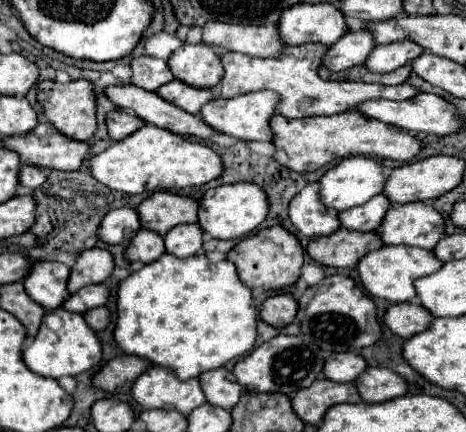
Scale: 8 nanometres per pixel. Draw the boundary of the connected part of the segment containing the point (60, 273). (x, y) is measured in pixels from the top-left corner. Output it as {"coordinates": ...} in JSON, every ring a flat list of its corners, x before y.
{"coordinates":[[39,261,33,265,33,273,29,273,29,277,25,279,25,291,47,311,59,309,71,295,67,291,69,273,71,269,63,263]]}

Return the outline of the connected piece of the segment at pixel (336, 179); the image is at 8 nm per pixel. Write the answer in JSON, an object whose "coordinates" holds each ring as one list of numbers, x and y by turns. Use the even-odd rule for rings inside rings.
{"coordinates":[[361,155,347,157,347,159,341,159,333,169,329,169,321,177,319,185,321,185,321,201,327,207,333,207,337,211,345,211,345,209,363,205,371,197,383,193,383,187,385,187,385,169,383,169,381,161,377,161,373,157,361,157]]}

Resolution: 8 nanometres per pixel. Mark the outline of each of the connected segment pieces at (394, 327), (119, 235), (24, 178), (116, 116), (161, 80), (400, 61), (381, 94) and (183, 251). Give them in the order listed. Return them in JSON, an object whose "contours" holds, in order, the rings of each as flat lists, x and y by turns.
{"contours":[[[395,303,385,313,385,325,399,337,409,339,431,325,433,315,419,303]],[[121,207,105,215,97,237,109,245,121,245,121,243,127,245,133,239,133,235,137,235,139,229,141,229,141,221,137,211,129,207]],[[25,165,25,167,21,167,21,171,19,171,19,185,21,185,21,187,31,187,31,189,35,189,35,187,39,187,45,179,47,179,47,173,45,173,43,169,33,169,31,165]],[[123,111,107,113,107,131,113,141,119,141,119,139,131,135,141,125,145,125,145,123,139,117,133,117,131,113,123,113]],[[135,57,131,61,131,71,131,85,145,91,157,91,159,85,173,81,173,73,169,73,167,61,155,57]],[[399,41,399,43,389,43,389,45,377,45,365,59,365,67,373,73,387,73,395,71,407,63,411,63,415,57,419,57,423,49,419,45,413,45,411,41]],[[305,43,297,47,285,47,279,57,257,59,241,53,225,53,221,55,221,63,225,67,225,77,221,79,221,97,237,97,243,93,253,93,261,89,275,91,279,95,277,113,289,119,301,119,311,115,335,115,341,111,359,105,361,101,369,99,409,99,417,95,417,89,403,83,397,87,365,87,365,83,349,83,349,81,325,81,319,77,317,61,321,61,321,53,325,53,325,45,321,43]],[[197,223,177,225,165,235,165,247,167,247,167,253,179,259,197,255,203,247,203,231]]]}

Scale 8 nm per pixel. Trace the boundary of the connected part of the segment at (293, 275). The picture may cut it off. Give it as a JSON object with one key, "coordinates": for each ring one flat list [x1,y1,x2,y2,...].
{"coordinates":[[271,227,271,229,261,229,255,235,241,239,229,251,227,259,235,263,237,273,245,285,249,285,251,289,261,287,269,291,269,289,283,289,285,285,297,283,301,275,305,251,293,233,289,233,283,227]]}

